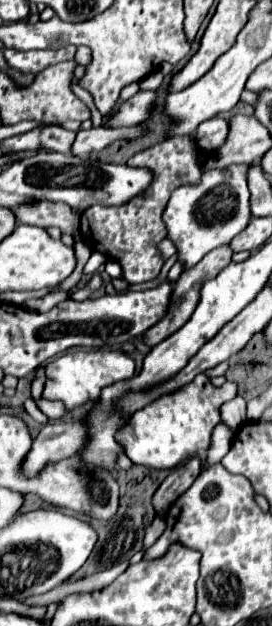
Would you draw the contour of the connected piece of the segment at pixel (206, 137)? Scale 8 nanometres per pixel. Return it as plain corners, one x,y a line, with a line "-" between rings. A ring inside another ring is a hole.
219,116
199,124
197,134
195,134
195,142
197,142
197,148
201,150
201,154
213,156
215,150
219,150
219,146
225,142
227,128
229,128
227,120
219,118

